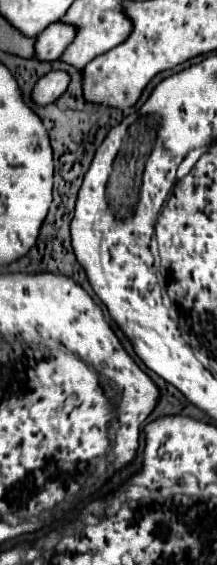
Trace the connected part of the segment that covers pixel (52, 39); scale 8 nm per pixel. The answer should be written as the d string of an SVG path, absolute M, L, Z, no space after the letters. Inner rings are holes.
M54 21L44 33L38 35L36 39L36 57L42 61L54 61L60 59L64 49L72 41L72 29L68 29L68 23L64 21Z

